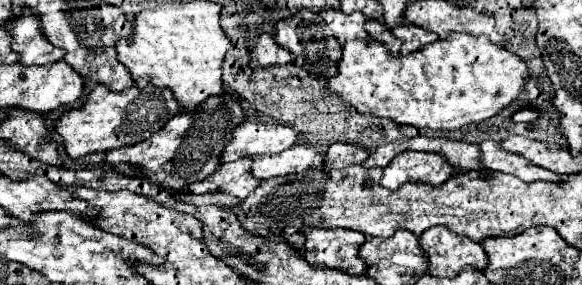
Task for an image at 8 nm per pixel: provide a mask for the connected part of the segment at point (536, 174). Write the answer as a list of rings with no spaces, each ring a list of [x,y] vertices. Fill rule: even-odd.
[[[493,140],[481,142],[479,150],[481,150],[481,158],[479,160],[481,160],[483,168],[513,174],[513,176],[521,178],[523,182],[535,182],[535,180],[553,180],[553,182],[559,182],[561,180],[551,170],[543,170],[543,168],[531,164],[529,160],[525,160],[523,156],[517,156],[515,152],[503,150]]]

